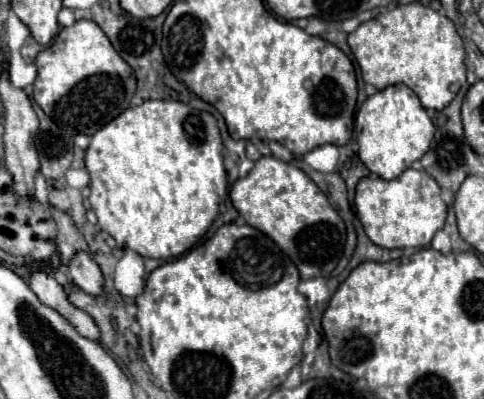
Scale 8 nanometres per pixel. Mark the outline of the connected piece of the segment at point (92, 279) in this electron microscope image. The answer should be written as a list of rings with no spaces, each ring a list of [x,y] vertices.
[[[80,252],[72,258],[68,264],[68,274],[72,282],[84,290],[90,296],[102,296],[104,294],[104,276],[100,272],[100,266],[90,258],[90,254]]]

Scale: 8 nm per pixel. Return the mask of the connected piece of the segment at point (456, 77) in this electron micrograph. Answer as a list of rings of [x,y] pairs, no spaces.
[[[420,2],[396,6],[360,24],[348,34],[348,46],[352,48],[366,84],[378,90],[392,84],[406,84],[416,92],[424,108],[446,108],[466,82],[466,52],[454,22]]]

